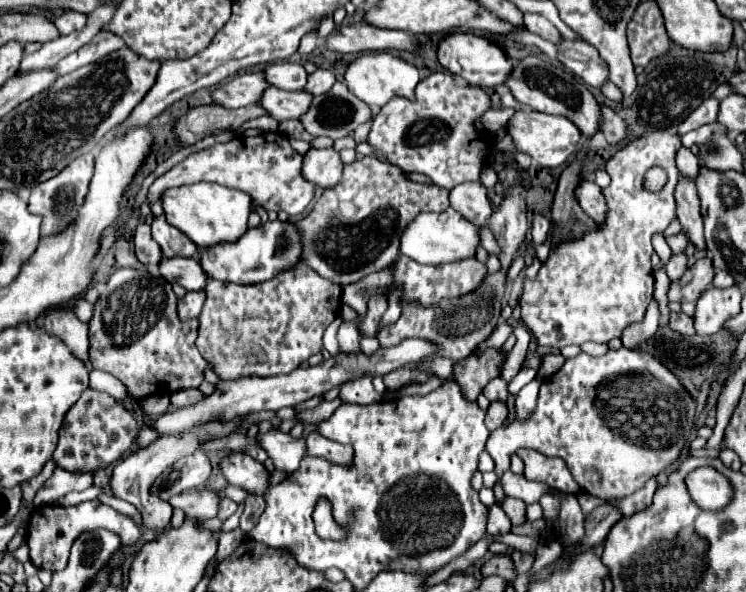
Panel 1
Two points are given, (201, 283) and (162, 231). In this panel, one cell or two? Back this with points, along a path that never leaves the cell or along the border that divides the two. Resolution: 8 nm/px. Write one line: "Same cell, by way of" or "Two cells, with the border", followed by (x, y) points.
Two cells, with the border (163, 257), (191, 258), (198, 255)

